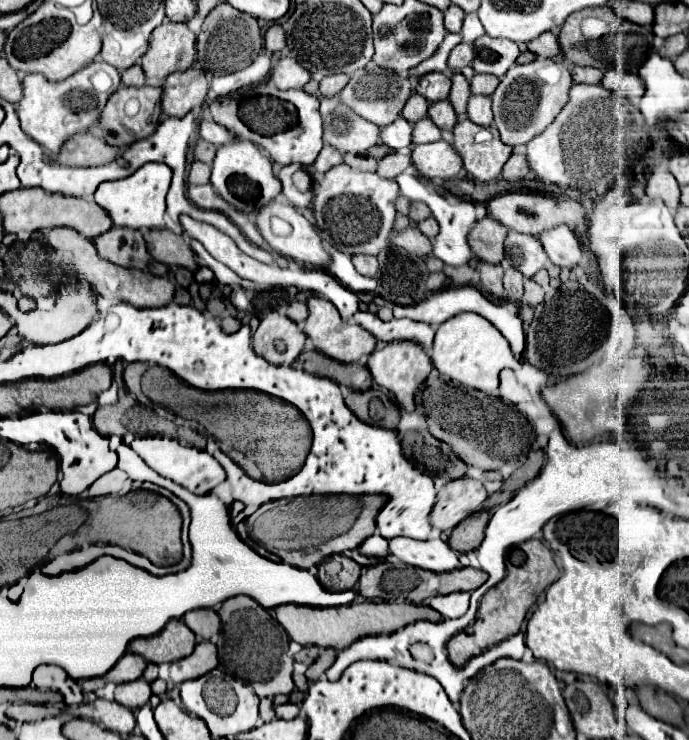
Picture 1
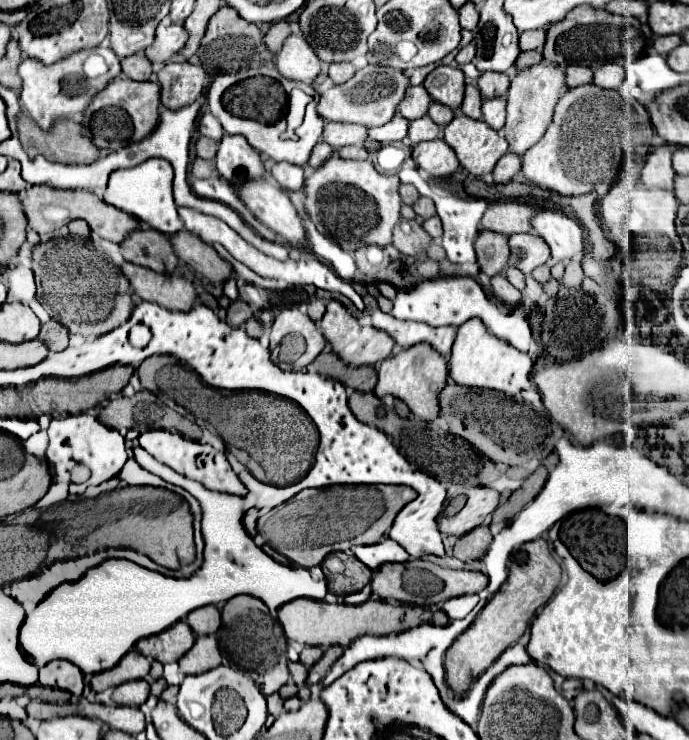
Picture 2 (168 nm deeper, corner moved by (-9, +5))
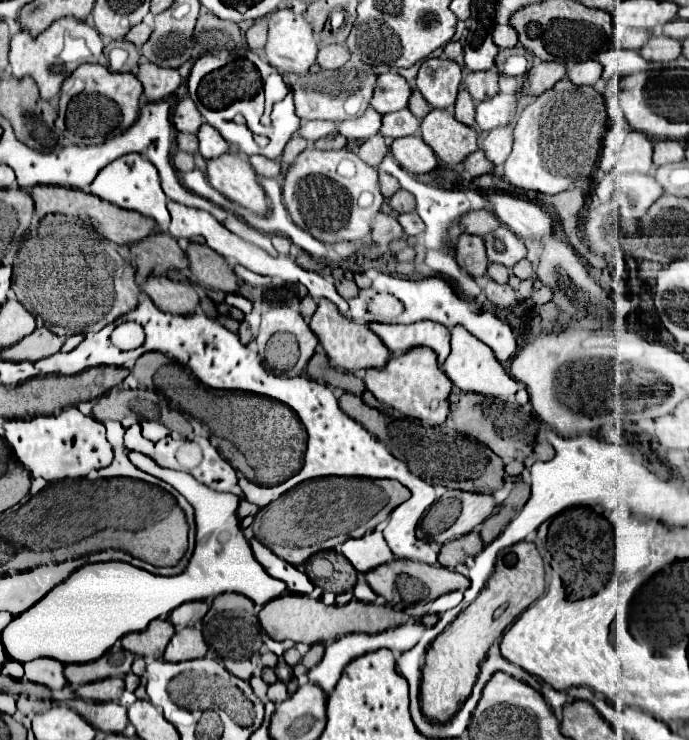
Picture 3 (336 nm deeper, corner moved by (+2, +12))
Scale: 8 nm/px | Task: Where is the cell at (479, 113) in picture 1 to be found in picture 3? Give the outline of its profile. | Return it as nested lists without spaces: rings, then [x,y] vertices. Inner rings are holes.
[[[499,92],[493,98],[487,98],[487,100],[479,102],[475,110],[477,110],[477,114],[475,114],[477,128],[483,130],[483,132],[489,132],[495,126],[513,122],[513,116],[515,116],[515,112],[513,112],[513,96]]]

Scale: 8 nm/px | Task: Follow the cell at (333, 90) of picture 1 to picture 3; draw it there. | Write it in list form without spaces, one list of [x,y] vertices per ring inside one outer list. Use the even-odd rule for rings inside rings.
[[[331,44],[331,46],[321,46],[317,54],[317,64],[323,70],[337,70],[349,60],[349,50],[341,44]]]

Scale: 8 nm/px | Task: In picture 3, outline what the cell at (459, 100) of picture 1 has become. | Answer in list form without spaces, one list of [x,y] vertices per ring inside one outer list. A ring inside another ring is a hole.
[[[463,88],[457,94],[457,102],[453,106],[455,118],[467,126],[475,126],[475,102],[471,98],[471,94]]]

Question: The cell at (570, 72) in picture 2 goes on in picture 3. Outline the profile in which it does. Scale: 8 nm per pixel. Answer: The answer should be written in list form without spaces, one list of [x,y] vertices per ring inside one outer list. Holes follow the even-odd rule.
[[[541,62],[537,68],[529,70],[529,94],[539,96],[553,88],[559,80],[567,76],[567,68],[561,62]]]

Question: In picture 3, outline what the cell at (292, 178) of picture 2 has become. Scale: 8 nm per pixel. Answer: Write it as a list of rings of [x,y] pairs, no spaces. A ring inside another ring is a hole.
[[[251,156],[249,164],[255,168],[259,176],[265,178],[279,178],[281,176],[281,164],[277,160],[269,160],[265,156]]]

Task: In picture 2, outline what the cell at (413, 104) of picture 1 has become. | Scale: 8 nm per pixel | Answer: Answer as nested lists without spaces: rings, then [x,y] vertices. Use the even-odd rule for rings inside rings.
[[[410,85],[404,99],[400,101],[398,115],[402,115],[404,119],[410,119],[410,121],[420,119],[426,115],[430,103],[432,103],[432,97],[428,95],[428,91],[422,85],[418,85],[418,87]]]

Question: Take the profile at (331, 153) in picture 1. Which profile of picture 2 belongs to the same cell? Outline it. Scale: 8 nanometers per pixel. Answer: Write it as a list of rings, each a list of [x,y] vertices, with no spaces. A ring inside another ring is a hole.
[[[320,141],[320,143],[312,149],[312,155],[310,155],[310,159],[308,159],[308,165],[316,169],[316,167],[320,167],[330,155],[332,155],[332,147],[330,147],[328,143]]]

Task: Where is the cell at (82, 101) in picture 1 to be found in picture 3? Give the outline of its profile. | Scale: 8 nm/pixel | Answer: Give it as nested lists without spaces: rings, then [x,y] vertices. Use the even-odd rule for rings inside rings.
[[[61,18],[57,22],[51,24],[51,28],[47,28],[41,36],[33,38],[29,36],[29,32],[19,30],[13,38],[11,38],[11,50],[9,50],[9,68],[11,68],[11,76],[21,80],[25,76],[31,76],[37,82],[37,88],[41,92],[41,98],[49,100],[49,98],[57,98],[61,92],[63,82],[69,78],[69,74],[75,70],[75,64],[67,64],[59,58],[59,52],[63,50],[63,34],[77,34],[83,36],[89,42],[89,48],[93,52],[93,62],[99,62],[101,54],[103,54],[103,40],[97,34],[95,28],[87,26],[85,22],[77,22],[73,18]]]

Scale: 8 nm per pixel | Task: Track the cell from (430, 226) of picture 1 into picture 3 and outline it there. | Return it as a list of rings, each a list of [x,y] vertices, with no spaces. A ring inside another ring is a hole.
[[[409,212],[409,214],[399,214],[399,224],[405,228],[407,236],[417,236],[425,230],[423,220],[419,218],[417,212]]]

